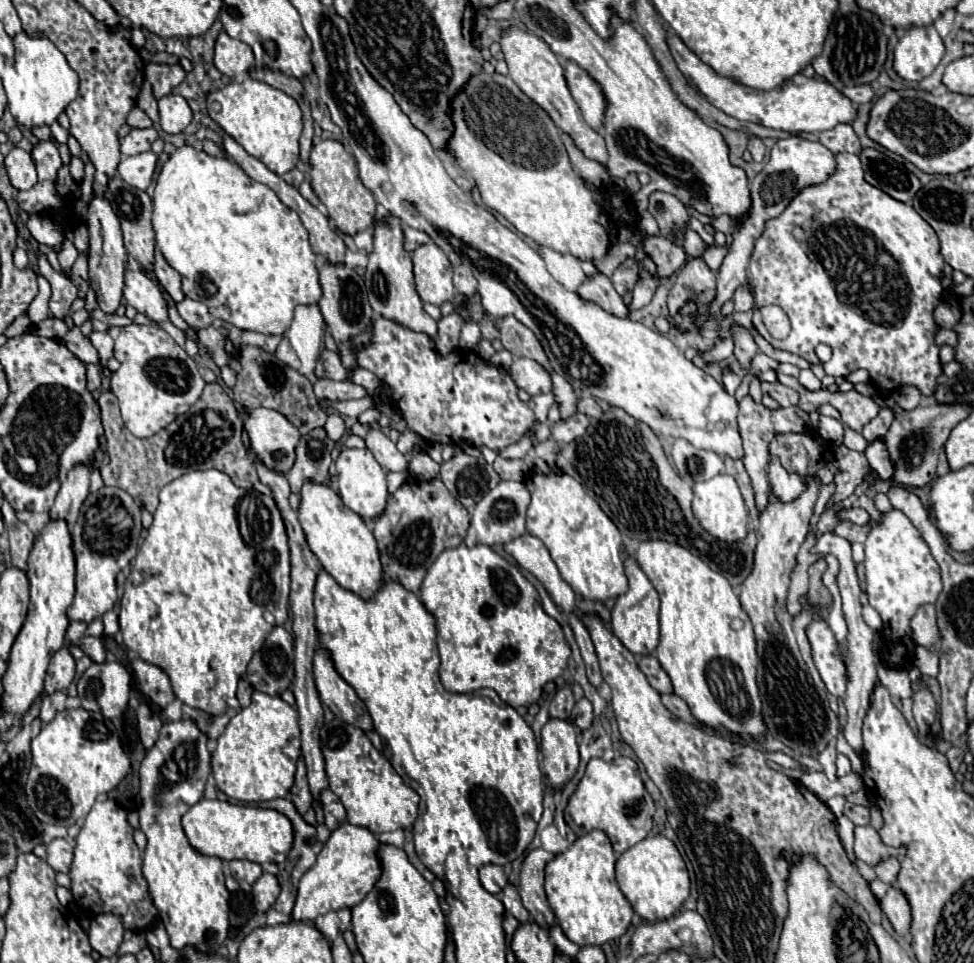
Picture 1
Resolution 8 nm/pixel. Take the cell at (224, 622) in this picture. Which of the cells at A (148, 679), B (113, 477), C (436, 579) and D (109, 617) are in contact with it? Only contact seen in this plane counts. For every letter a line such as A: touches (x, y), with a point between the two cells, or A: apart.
A: touches (162, 670)
B: touches (200, 470)
C: apart
D: touches (118, 622)

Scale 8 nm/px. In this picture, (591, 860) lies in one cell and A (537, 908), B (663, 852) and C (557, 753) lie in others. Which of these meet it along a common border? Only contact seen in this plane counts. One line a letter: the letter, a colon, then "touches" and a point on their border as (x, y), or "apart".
A: touches (544, 889)
B: touches (620, 888)
C: apart

